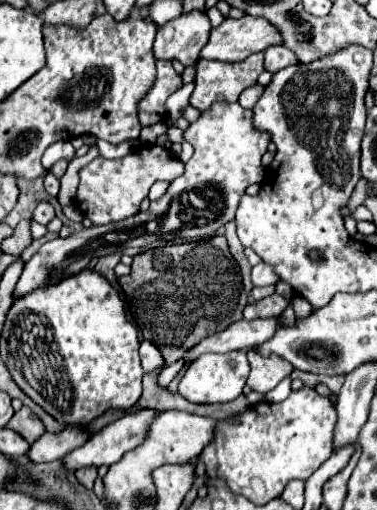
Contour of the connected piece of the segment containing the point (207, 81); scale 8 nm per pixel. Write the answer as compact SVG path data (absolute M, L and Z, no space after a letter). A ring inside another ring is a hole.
M255 53L241 63L223 63L223 61L197 61L195 91L189 99L189 105L205 111L213 101L235 103L243 89L257 83L257 77L263 73L263 53Z

